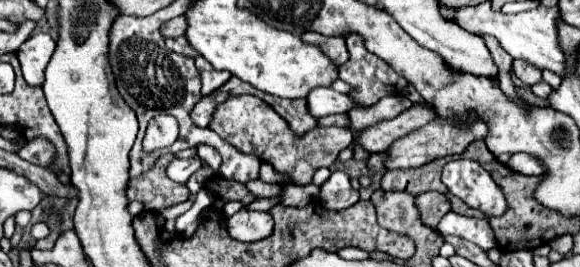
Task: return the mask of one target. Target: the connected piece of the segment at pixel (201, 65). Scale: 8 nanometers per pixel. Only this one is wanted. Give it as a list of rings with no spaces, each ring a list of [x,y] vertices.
[[[196,56],[196,68],[200,72],[200,78],[202,78],[202,94],[210,94],[212,90],[216,90],[218,86],[222,86],[230,74],[226,70],[214,70],[210,66],[210,62],[206,62],[202,56]]]

